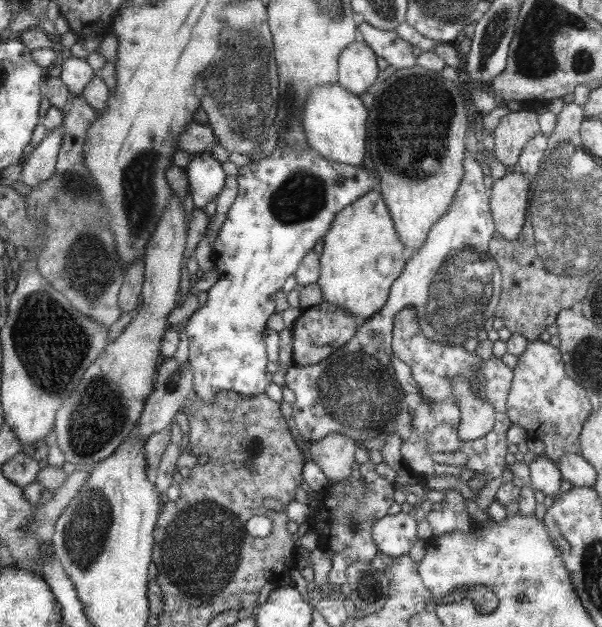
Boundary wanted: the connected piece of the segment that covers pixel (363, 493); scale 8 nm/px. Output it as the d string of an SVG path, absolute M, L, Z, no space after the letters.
M374 462L354 463L352 472L342 482L330 483L319 494L319 507L310 519L310 529L318 533L319 543L332 552L332 569L327 576L331 584L348 582L346 570L354 561L372 561L377 552L373 540L373 526L388 514L394 504L394 488L390 482L374 472Z

